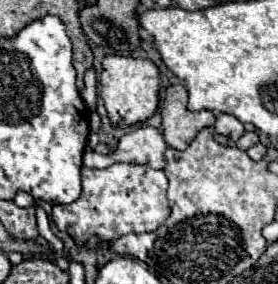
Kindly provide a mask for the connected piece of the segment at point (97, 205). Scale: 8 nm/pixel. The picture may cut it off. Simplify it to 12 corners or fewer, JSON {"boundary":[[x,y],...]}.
{"boundary":[[148,165],[82,169],[52,221],[90,249],[168,217],[168,177]]}

